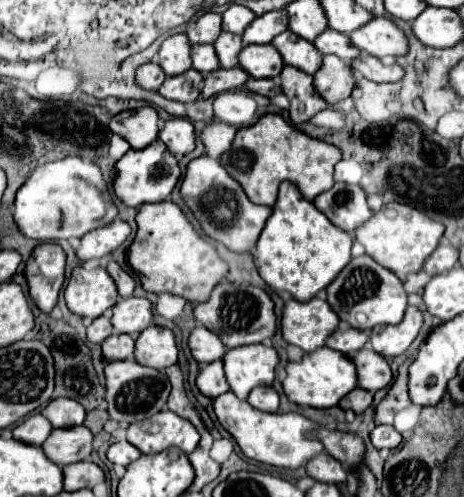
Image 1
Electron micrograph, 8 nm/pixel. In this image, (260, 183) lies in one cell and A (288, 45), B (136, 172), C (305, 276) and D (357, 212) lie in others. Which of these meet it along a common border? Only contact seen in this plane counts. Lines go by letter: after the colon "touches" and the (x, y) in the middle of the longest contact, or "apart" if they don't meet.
A: apart
B: apart
C: touches (296, 187)
D: touches (323, 192)

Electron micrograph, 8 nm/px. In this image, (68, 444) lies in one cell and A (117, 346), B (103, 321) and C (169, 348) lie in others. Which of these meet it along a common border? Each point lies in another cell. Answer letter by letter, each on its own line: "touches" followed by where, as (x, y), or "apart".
A: apart
B: apart
C: apart

